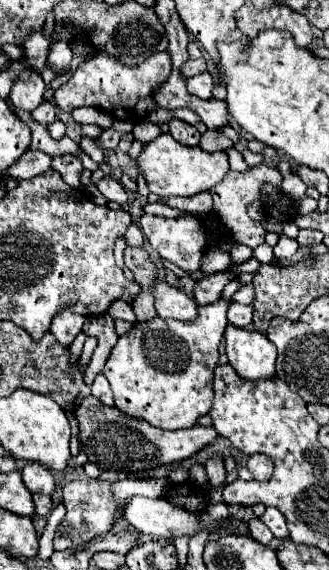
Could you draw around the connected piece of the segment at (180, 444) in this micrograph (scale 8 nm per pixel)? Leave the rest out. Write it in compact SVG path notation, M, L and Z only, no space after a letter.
M94 396L82 400L76 408L74 418L78 420L78 440L80 450L86 452L88 462L96 464L100 470L116 470L116 472L142 472L152 470L164 464L172 464L184 458L190 458L200 448L210 444L216 438L216 430L204 426L192 426L188 430L160 430L148 422L132 418L118 408L104 406Z

